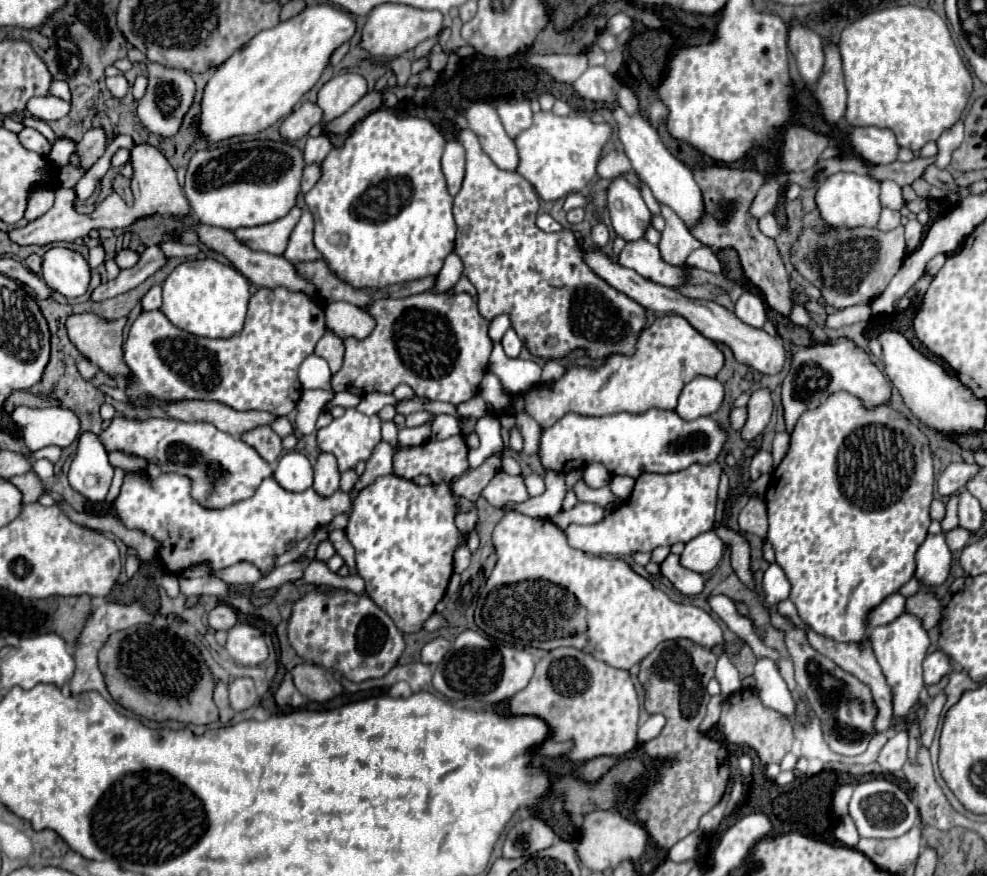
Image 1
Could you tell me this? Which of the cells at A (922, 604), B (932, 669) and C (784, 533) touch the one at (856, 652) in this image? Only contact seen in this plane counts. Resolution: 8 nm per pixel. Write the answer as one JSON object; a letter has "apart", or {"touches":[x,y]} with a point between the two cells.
{"A":"apart","B":"apart","C":{"touches":[817,631]}}

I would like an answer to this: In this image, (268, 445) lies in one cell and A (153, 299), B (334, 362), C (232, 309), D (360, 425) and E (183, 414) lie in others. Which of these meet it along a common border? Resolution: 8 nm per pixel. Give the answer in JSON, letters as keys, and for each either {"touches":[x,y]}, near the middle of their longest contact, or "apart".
{"A":"apart","B":"apart","C":"apart","D":"apart","E":{"touches":[254,427]}}

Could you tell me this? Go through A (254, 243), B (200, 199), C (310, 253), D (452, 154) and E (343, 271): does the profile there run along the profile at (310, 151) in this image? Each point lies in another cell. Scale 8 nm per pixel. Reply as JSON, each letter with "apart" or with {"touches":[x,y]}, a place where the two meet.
{"A":"apart","B":{"touches":[302,155]},"C":"apart","D":"apart","E":{"touches":[326,155]}}

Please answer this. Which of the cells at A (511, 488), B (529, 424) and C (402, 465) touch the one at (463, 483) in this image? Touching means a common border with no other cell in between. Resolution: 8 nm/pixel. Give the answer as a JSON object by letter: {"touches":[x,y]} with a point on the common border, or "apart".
{"A":{"touches":[490,481]},"B":"apart","C":{"touches":[460,475]}}

